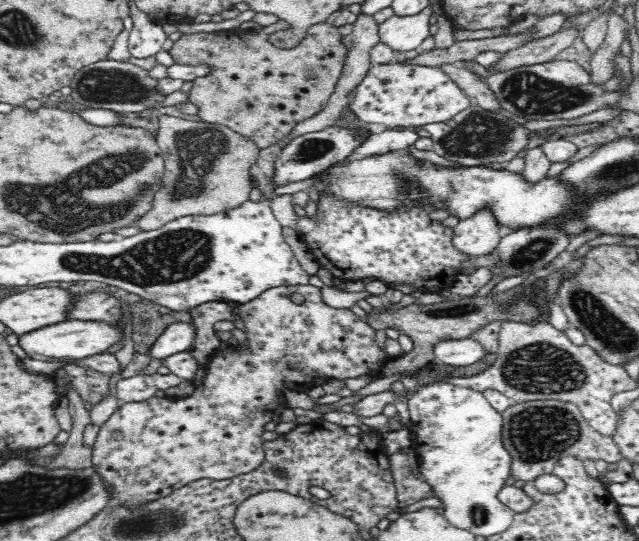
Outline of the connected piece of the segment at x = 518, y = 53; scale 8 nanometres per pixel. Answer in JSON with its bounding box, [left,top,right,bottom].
[486,29,580,71]

